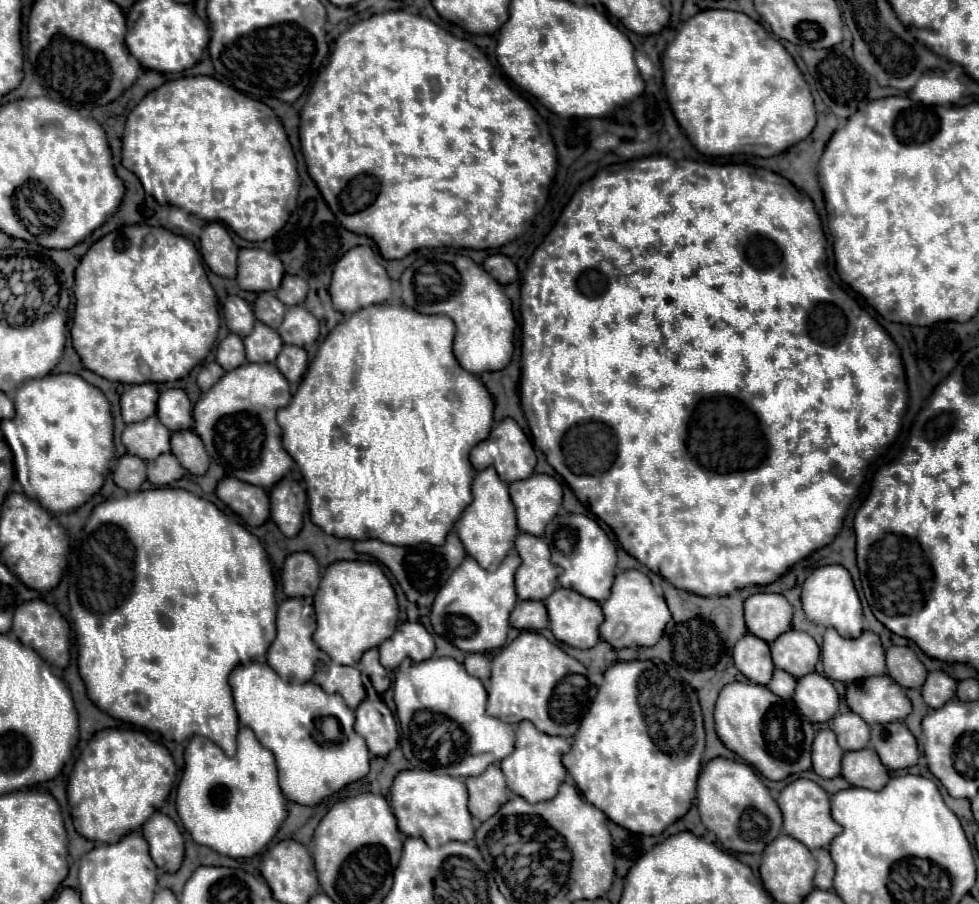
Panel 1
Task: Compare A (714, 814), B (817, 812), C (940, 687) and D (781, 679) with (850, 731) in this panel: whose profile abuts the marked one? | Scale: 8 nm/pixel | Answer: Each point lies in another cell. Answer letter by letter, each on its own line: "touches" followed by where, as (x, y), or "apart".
A: apart
B: apart
C: apart
D: apart

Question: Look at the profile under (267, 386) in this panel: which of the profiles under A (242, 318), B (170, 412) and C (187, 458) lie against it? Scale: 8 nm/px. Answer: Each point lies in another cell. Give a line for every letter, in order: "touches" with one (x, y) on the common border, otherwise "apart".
A: apart
B: touches (192, 415)
C: touches (202, 441)

